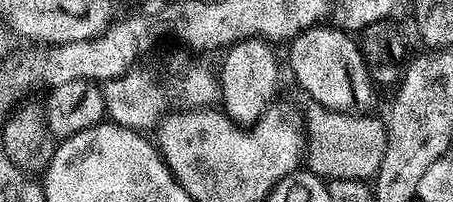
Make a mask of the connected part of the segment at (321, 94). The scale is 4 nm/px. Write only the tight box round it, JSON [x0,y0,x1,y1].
[288,24,373,114]

